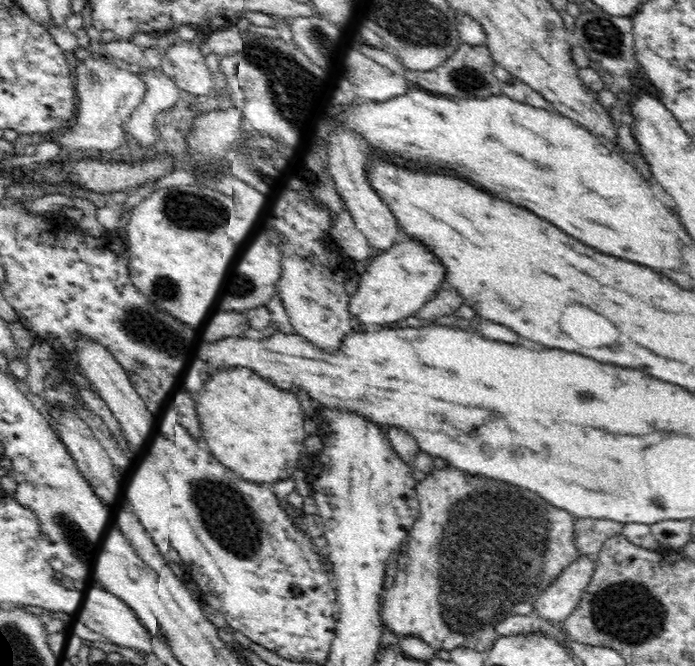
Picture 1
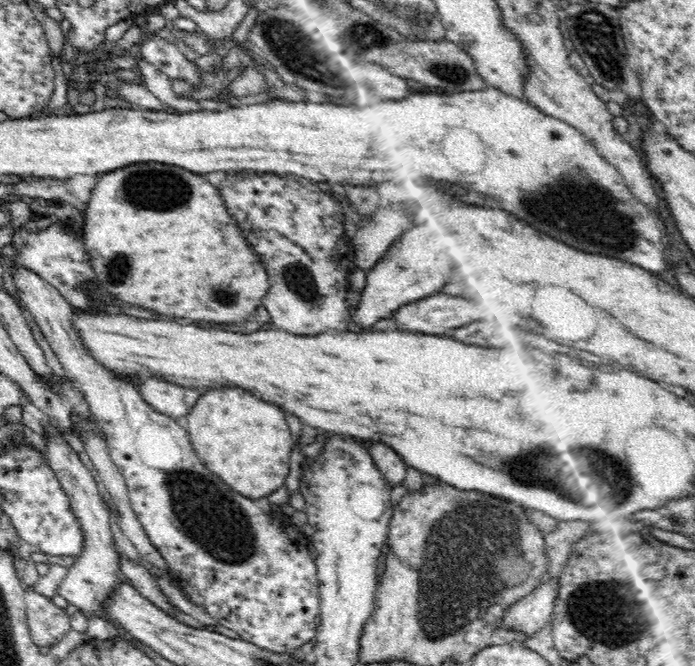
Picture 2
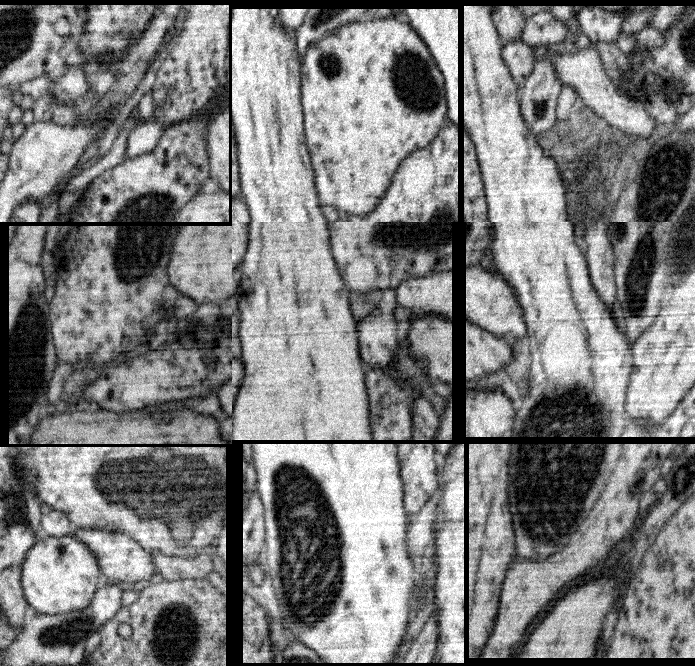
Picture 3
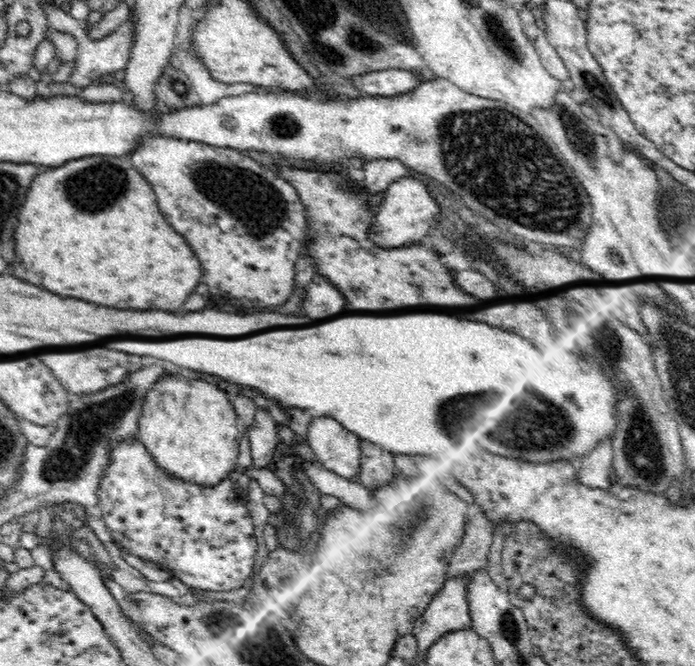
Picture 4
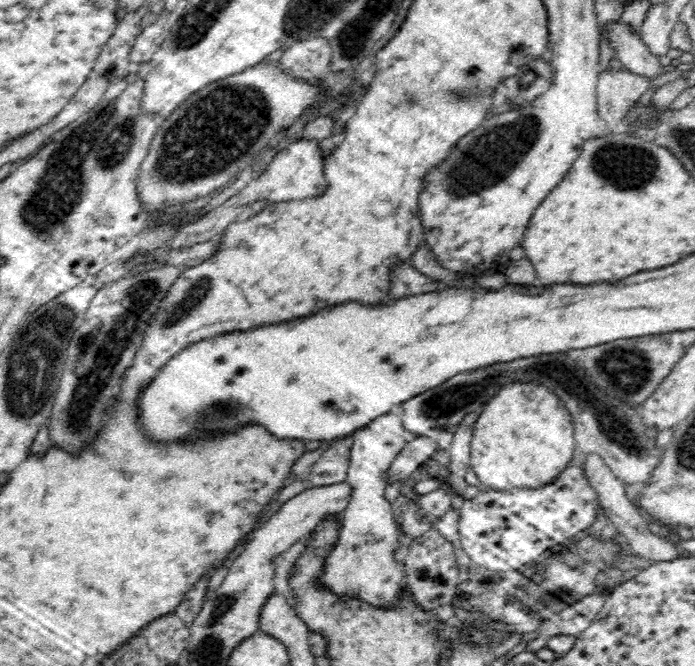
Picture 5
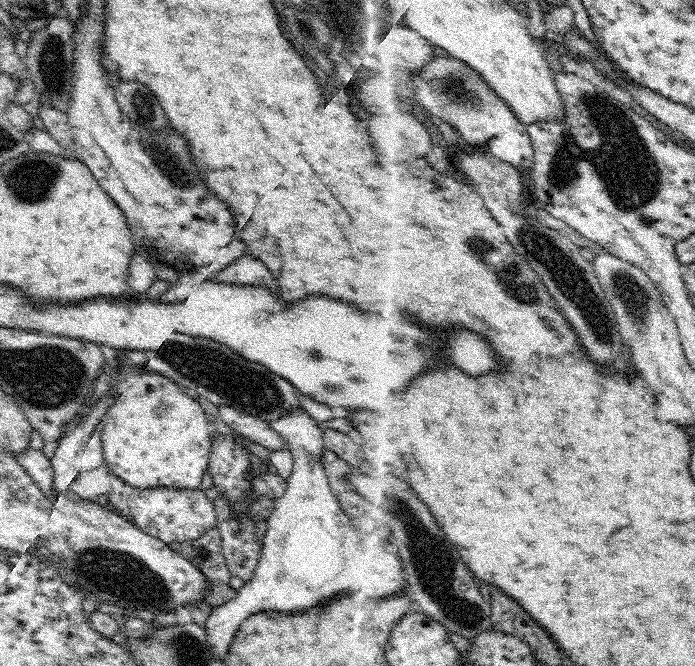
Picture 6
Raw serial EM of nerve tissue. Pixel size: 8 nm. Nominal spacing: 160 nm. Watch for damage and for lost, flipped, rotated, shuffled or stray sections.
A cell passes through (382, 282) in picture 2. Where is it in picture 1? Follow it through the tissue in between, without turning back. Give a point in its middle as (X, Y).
(399, 283)

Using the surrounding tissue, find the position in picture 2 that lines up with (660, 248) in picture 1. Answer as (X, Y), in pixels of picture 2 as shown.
(660, 256)

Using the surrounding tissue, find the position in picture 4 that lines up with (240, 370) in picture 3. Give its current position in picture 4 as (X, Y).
(351, 430)

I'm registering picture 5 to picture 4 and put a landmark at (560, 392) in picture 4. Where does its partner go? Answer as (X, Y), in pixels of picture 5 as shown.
(136, 408)

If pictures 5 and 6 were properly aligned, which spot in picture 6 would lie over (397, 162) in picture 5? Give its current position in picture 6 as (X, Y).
(304, 159)

